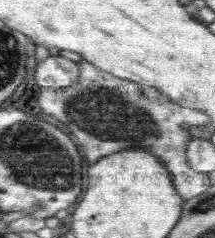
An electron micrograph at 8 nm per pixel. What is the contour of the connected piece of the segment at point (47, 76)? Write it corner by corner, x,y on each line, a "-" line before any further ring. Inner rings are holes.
49,56
37,64
35,80
37,86
57,90
74,86
79,79
80,67
61,56

